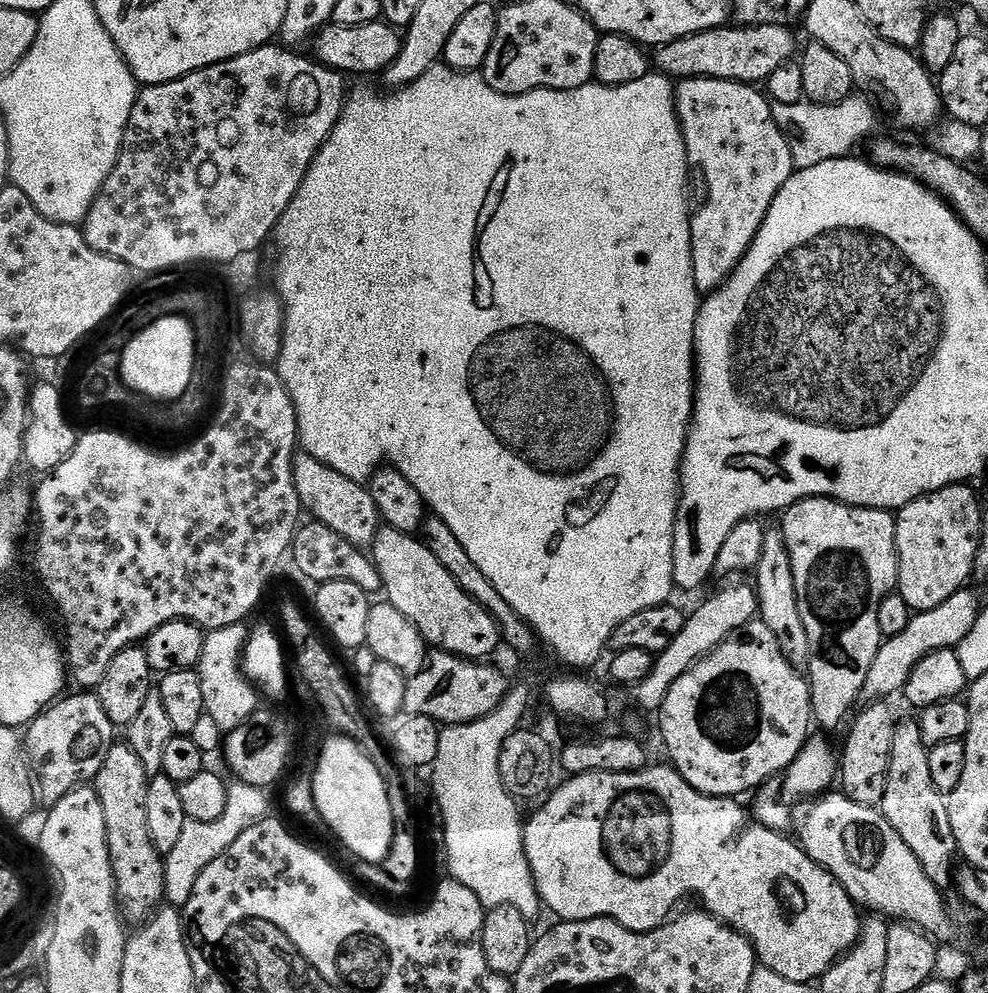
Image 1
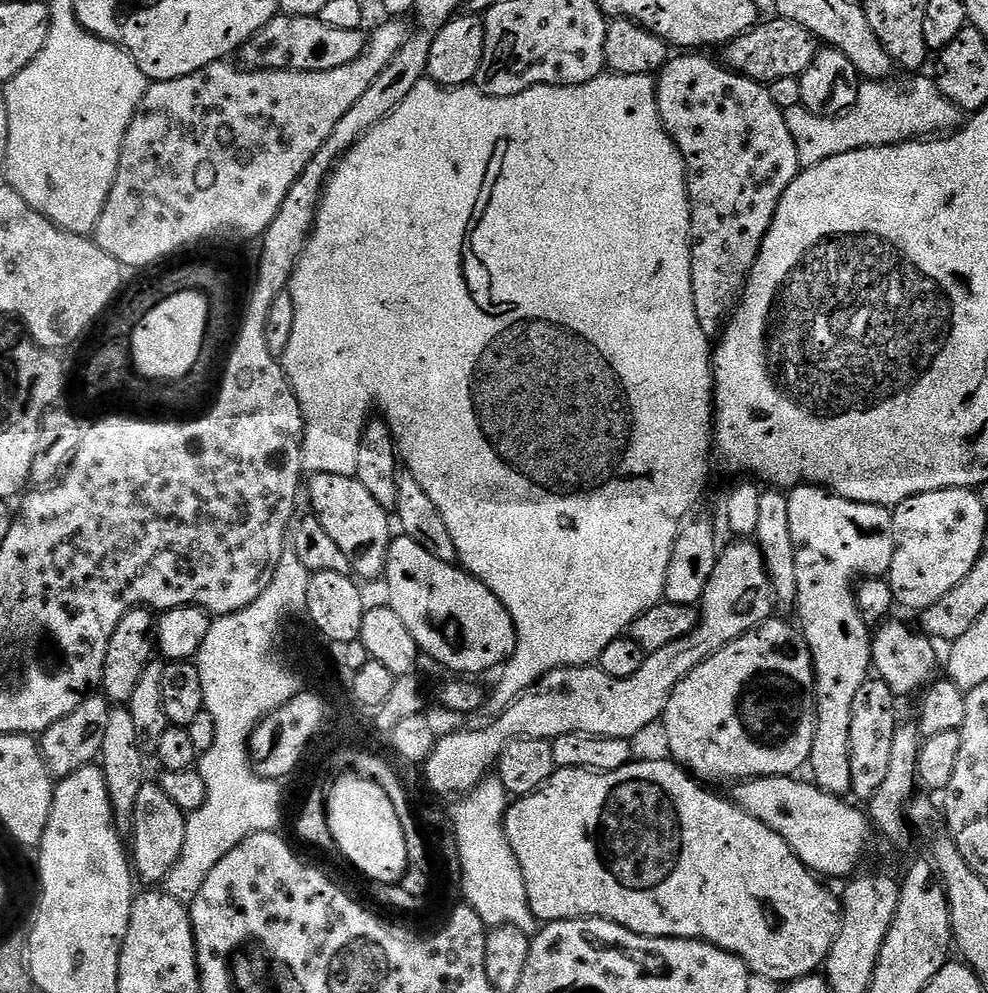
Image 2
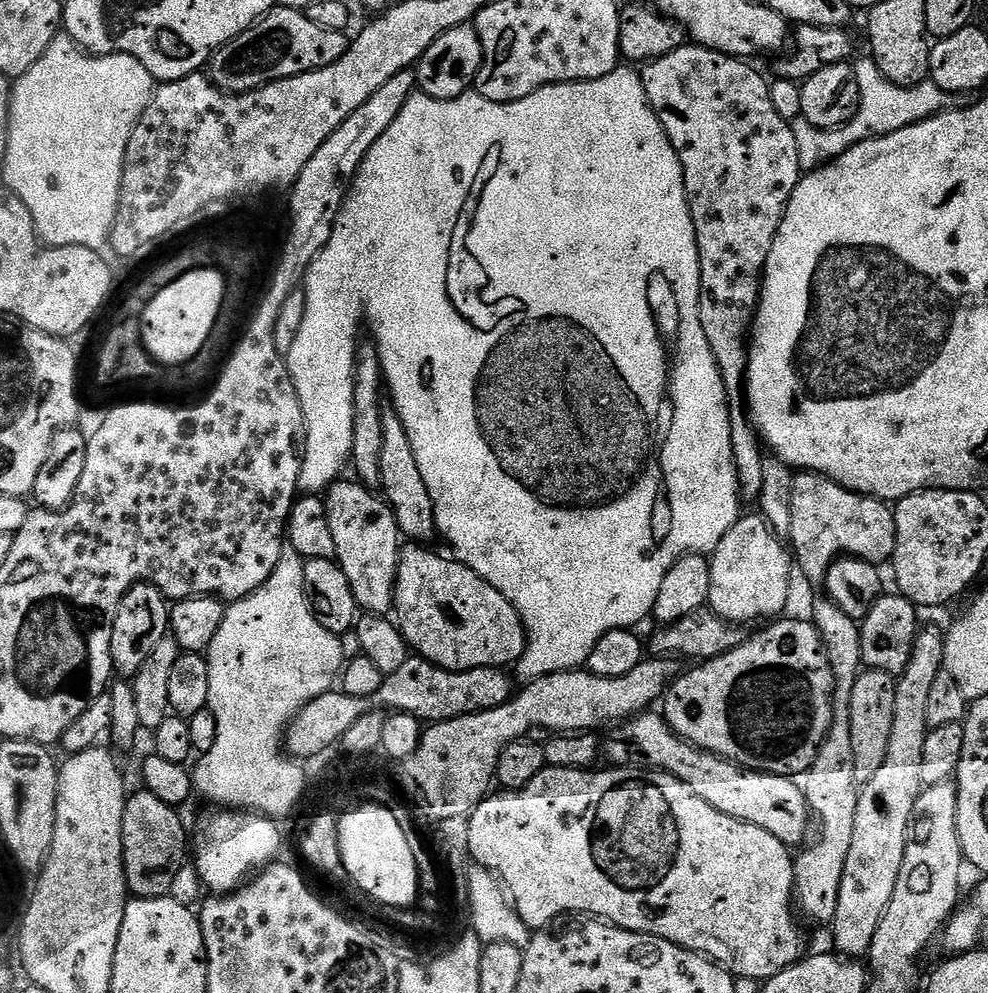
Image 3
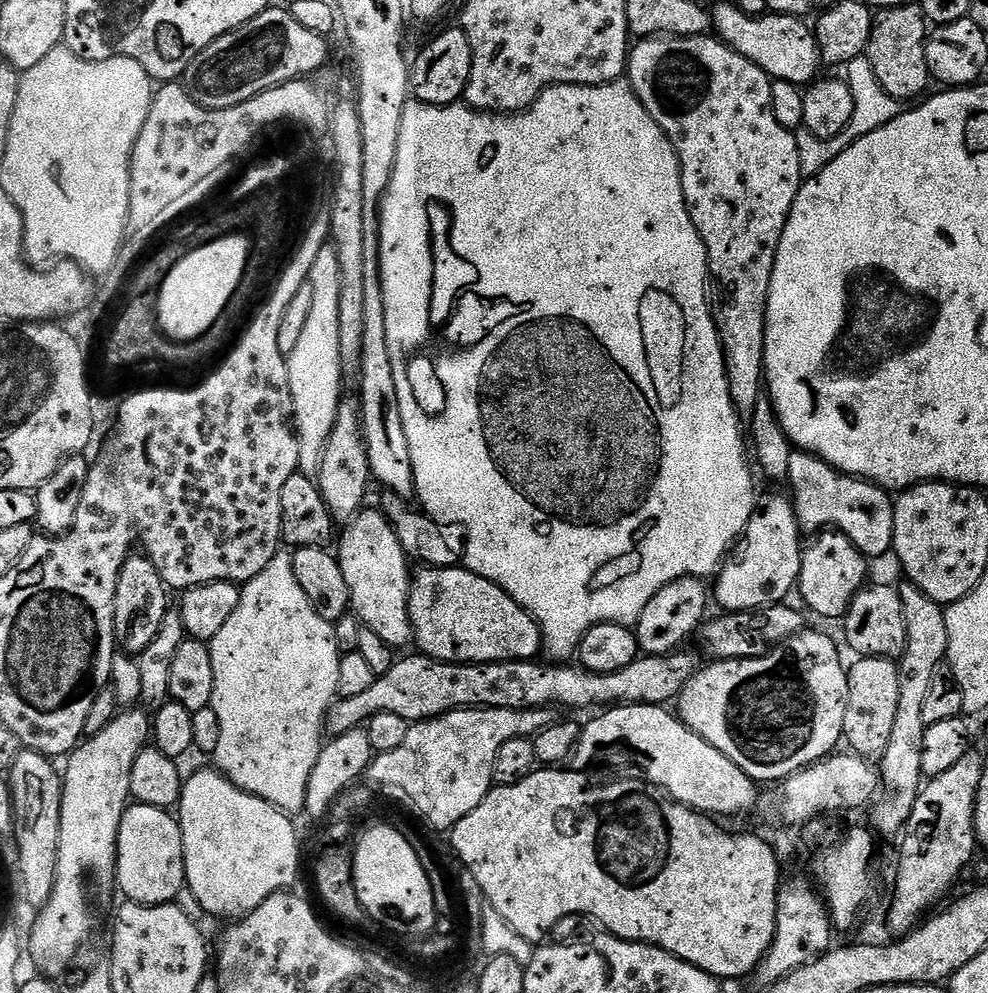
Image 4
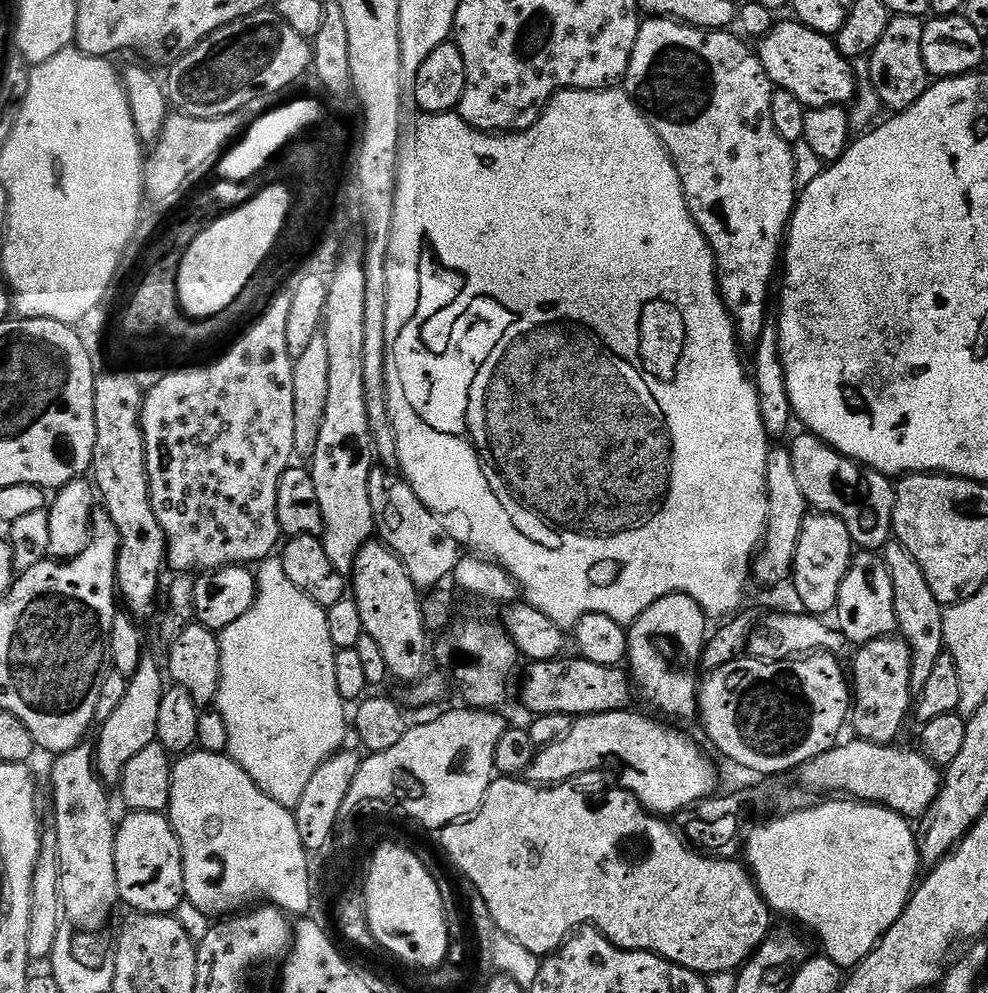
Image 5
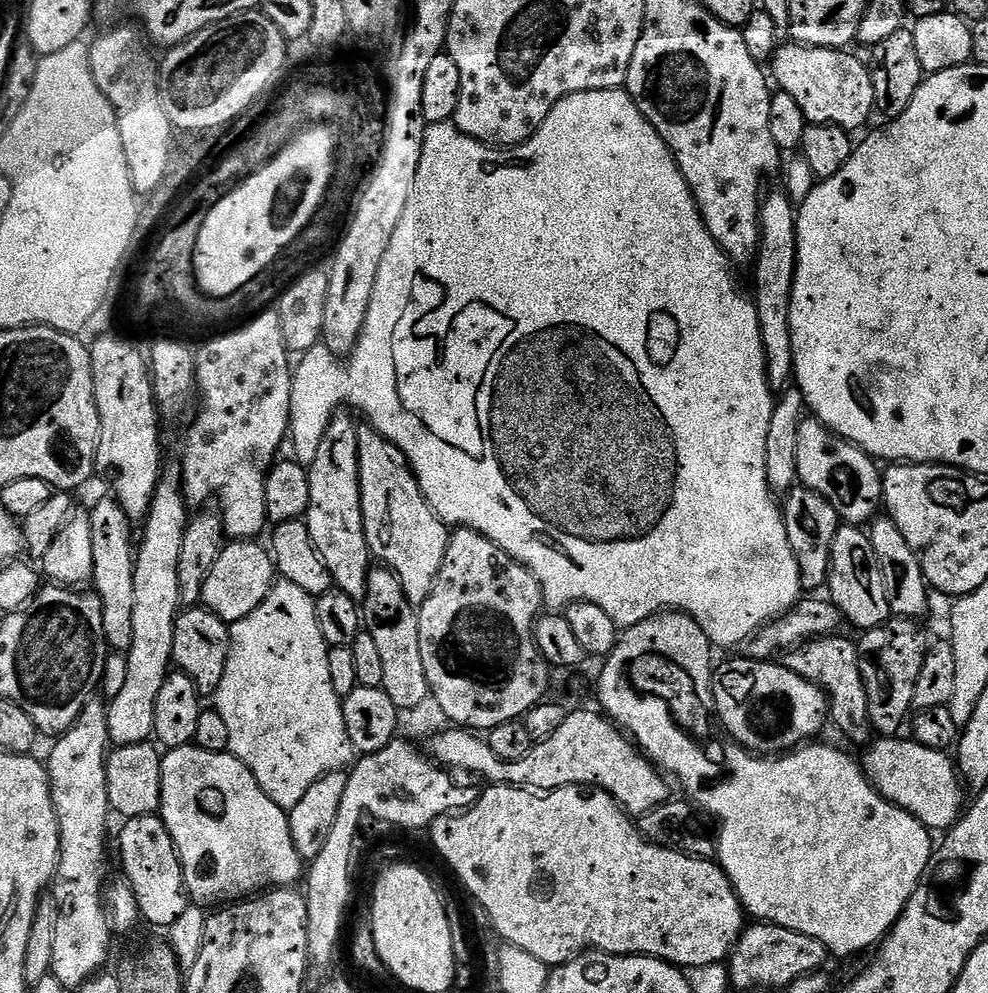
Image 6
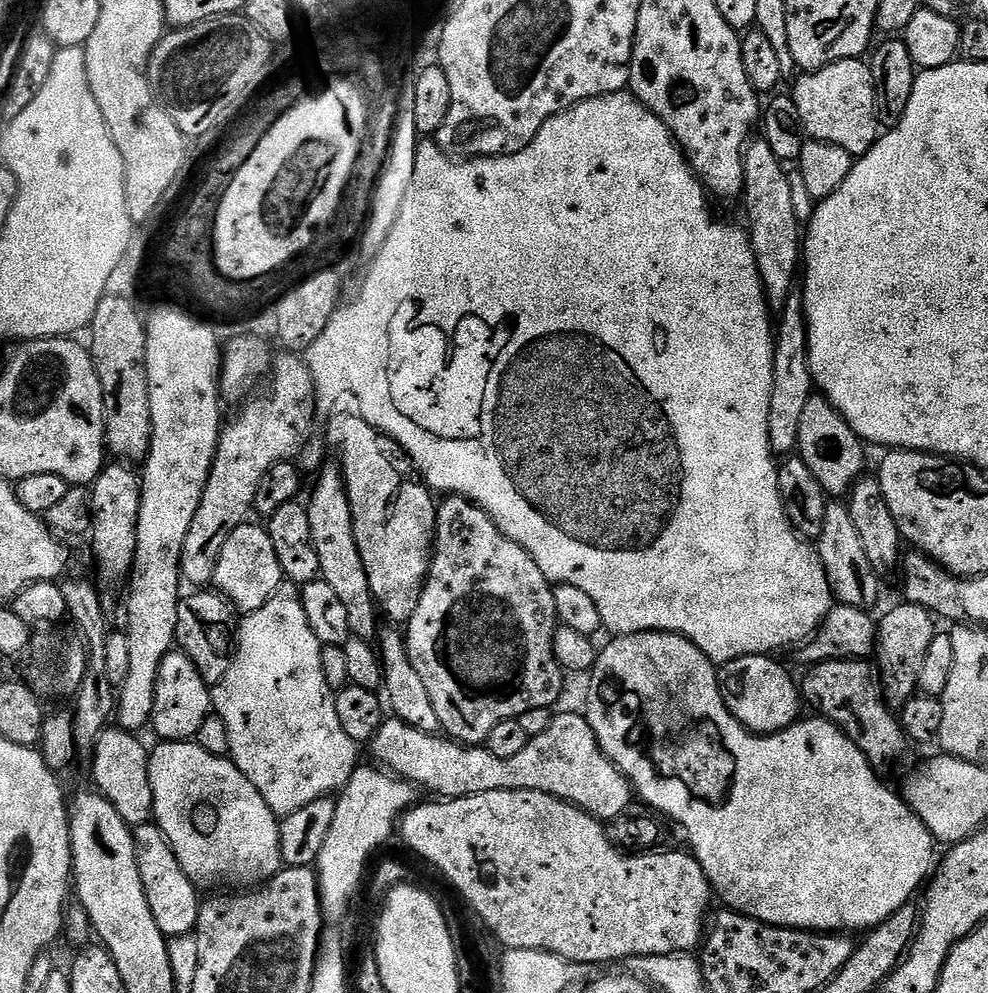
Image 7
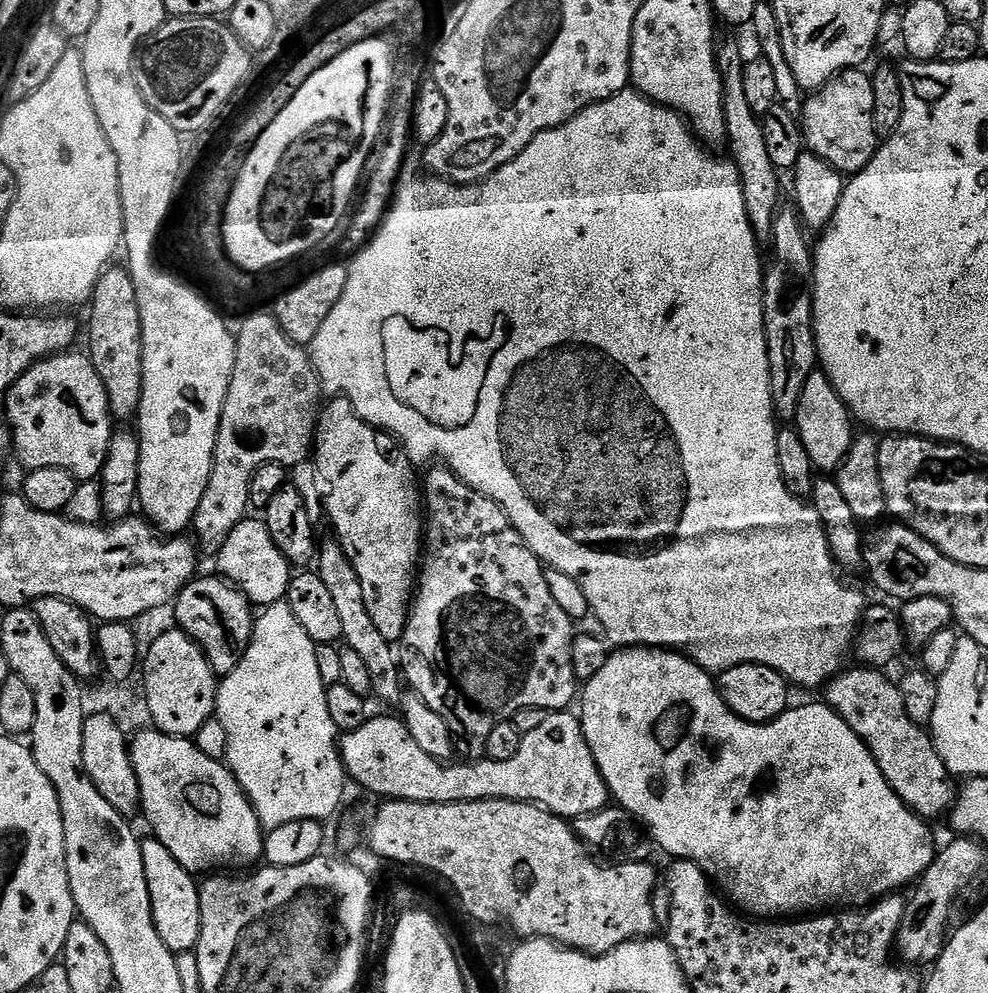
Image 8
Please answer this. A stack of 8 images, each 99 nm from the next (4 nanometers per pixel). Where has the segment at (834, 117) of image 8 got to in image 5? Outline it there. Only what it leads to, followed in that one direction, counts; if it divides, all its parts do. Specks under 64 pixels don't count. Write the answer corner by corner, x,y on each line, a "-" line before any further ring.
789,18
776,22
766,35
760,37
758,45
760,45
760,48
758,47
760,61
773,85
794,94
794,98
798,98
798,102
802,102
805,108
848,106
855,101
858,77
854,71
853,61
841,54
833,37
823,36
821,32
810,30
799,20

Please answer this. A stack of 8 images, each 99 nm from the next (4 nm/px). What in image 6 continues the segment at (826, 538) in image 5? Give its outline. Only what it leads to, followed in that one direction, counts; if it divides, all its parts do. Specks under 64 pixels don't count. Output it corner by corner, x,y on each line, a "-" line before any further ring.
794,486
782,500
786,538
790,542
790,550
794,550
794,558
800,571
800,586
805,593
815,593
815,588
823,589
828,583
828,571
832,561
834,536
842,521
840,516
813,488

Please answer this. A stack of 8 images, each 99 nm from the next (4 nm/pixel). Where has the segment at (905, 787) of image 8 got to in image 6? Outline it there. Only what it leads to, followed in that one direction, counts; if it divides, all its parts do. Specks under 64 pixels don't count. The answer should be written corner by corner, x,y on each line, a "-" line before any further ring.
843,634
821,636
812,639
785,652
782,663
794,674
806,678
810,683
818,685
828,697
828,714
830,724
842,735
854,743
864,746
873,739
874,729
870,722
866,686
860,673
860,654
855,643
852,644

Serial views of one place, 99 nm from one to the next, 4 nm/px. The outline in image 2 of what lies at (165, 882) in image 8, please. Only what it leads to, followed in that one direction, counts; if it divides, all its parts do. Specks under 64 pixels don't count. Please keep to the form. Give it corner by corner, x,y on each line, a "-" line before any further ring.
145,782
142,790
138,790
138,802
132,811
130,821
132,827
132,844
130,840
130,860
134,865
137,877
145,880
145,885
156,886
167,881
170,870
178,862
182,854
182,842
186,842
186,813
168,797
159,783

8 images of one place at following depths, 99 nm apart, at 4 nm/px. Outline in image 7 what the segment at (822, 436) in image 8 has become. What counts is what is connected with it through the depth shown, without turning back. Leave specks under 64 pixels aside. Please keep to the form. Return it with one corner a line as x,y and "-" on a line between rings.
813,394
806,402
806,407
802,410
802,419
798,422
798,455
810,466
810,471
814,473
814,478
824,487
825,493
832,498
844,498
851,493
855,483
861,476
865,475
864,451
866,445
850,426
838,410
824,396

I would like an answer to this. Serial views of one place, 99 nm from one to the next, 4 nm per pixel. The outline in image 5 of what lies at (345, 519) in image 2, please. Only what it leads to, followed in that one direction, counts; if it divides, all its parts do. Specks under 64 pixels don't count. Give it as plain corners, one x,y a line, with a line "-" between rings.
369,542
358,550
350,577
350,596
355,600
361,614
363,635
374,638
374,642
378,642
378,646
382,650
382,658
386,658
389,677
393,681
395,679
404,680
403,682
419,680
426,670
424,663
427,660
429,663
430,660
430,636
428,640
430,632
424,623
422,596
415,582
410,578
410,574
406,574
406,566
402,566
402,562
386,545

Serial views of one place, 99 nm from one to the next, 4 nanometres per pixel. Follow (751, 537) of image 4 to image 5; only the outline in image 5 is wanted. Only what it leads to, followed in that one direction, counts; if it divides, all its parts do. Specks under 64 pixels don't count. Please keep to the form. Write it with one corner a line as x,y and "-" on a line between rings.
773,447
766,462
766,494
768,495
768,526
764,530
762,547
750,569
760,584
780,584
792,575
792,563
798,546
798,530
810,509
798,481
794,479
794,462
787,447

